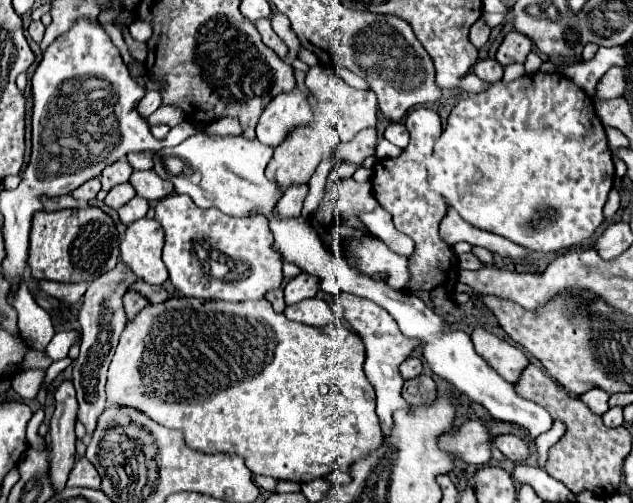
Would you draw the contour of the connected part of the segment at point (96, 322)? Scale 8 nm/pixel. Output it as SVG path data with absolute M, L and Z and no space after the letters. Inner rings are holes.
M118 261L118 265L94 279L84 295L84 305L78 315L78 323L82 329L82 343L80 343L80 355L74 361L74 373L72 373L72 383L78 393L78 403L80 403L80 413L78 419L84 423L88 437L94 433L98 415L106 409L106 379L108 379L108 365L114 357L114 349L118 345L120 333L128 323L126 311L122 297L128 293L132 283L138 283L140 277L132 273L132 269L124 263Z

